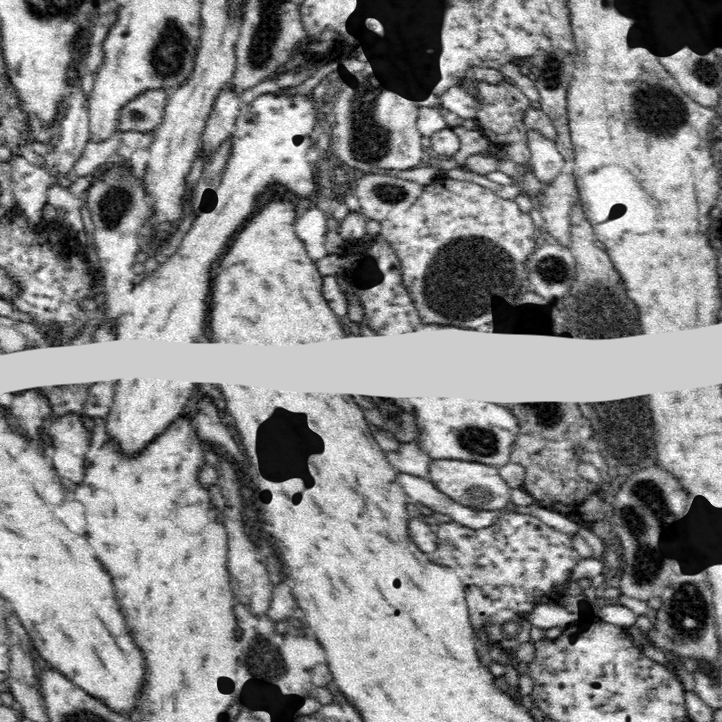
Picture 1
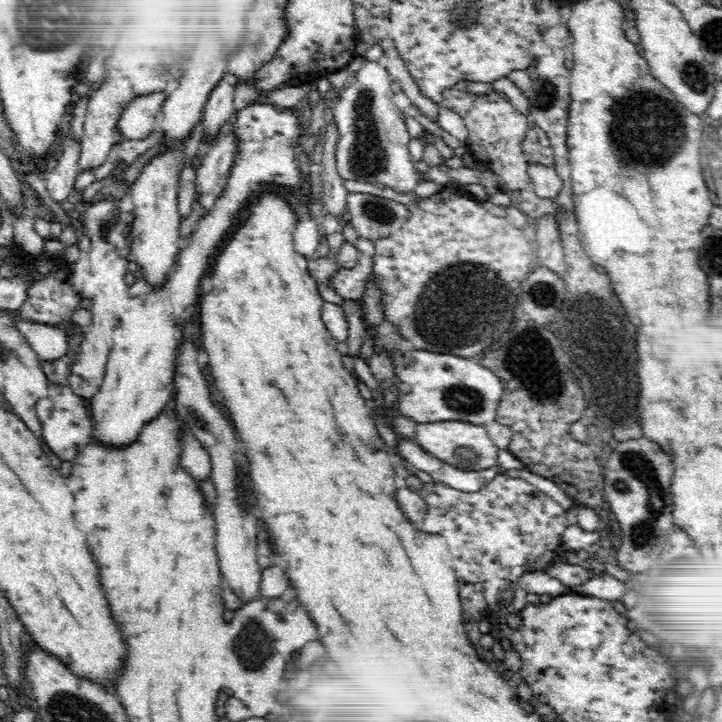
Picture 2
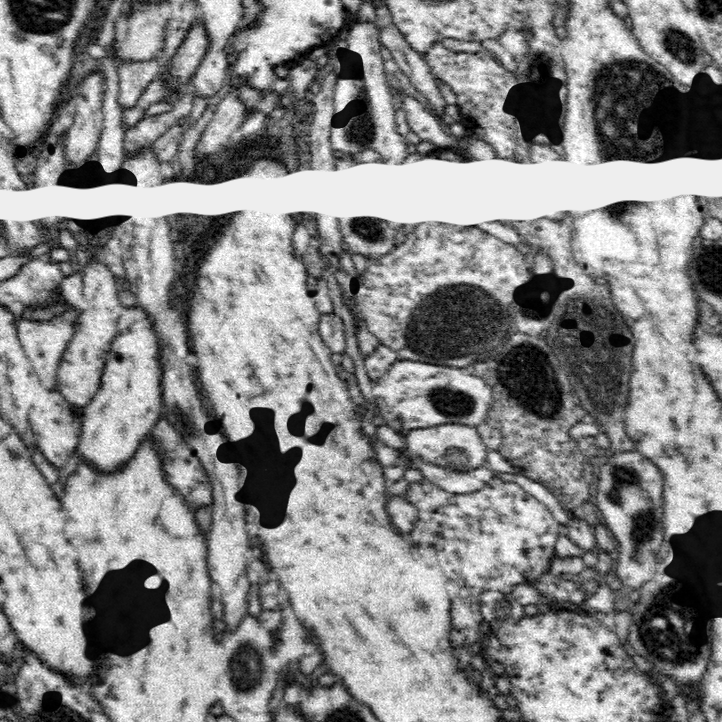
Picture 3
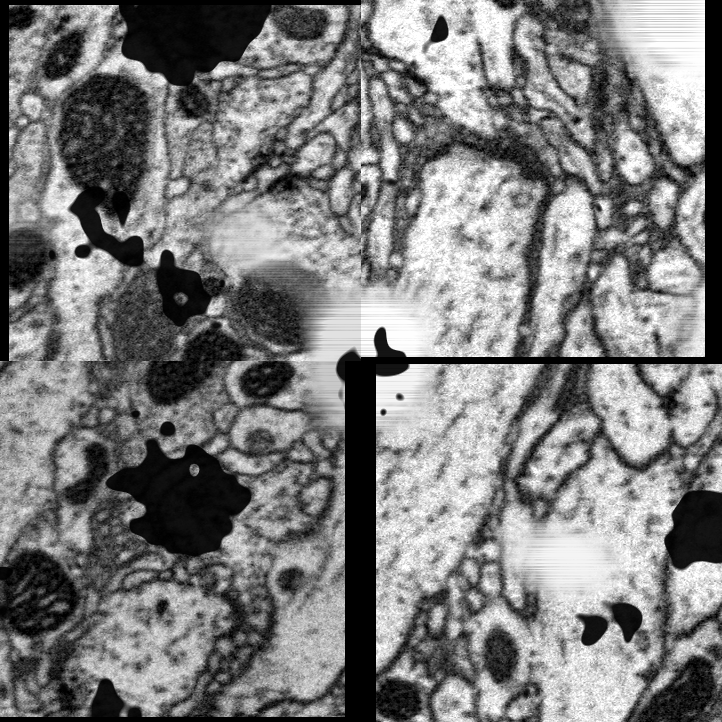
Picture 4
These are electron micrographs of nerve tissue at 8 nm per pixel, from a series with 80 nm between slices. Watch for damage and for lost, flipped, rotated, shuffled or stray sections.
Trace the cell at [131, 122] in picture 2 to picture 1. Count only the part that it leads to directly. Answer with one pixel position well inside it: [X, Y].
[145, 116]

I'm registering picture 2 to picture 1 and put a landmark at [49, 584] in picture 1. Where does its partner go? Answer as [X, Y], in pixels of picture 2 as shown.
[48, 576]

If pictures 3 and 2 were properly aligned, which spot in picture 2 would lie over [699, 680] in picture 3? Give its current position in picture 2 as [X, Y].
[697, 655]

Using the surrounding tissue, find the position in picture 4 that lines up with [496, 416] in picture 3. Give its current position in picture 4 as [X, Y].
[210, 402]

